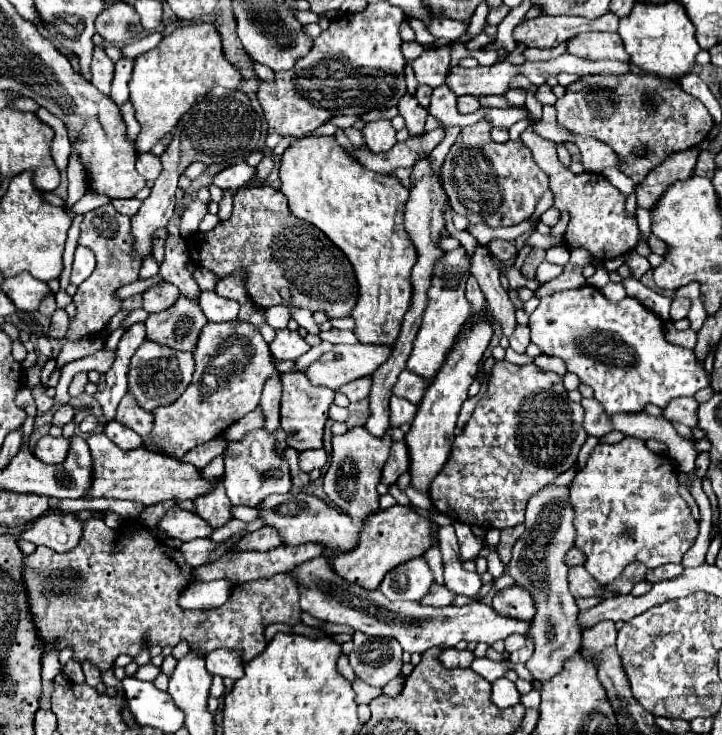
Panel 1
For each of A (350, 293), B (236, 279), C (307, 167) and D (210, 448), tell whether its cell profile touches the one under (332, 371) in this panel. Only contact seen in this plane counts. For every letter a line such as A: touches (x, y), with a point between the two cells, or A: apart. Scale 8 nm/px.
A: apart
B: apart
C: touches (375, 344)
D: apart

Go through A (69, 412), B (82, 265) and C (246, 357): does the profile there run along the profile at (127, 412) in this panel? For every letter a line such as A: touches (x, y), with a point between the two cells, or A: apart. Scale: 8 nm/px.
A: apart
B: apart
C: touches (151, 428)

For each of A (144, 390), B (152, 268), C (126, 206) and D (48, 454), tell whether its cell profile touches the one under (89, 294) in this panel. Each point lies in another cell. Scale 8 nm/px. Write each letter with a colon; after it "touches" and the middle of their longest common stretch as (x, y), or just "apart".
A: apart
B: touches (140, 268)
C: touches (118, 211)
D: apart

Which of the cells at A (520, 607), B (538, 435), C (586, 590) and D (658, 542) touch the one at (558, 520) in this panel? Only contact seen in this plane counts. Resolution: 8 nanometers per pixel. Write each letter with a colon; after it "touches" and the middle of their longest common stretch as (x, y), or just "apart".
A: touches (531, 595)
B: touches (527, 502)
C: touches (568, 585)
D: touches (573, 515)

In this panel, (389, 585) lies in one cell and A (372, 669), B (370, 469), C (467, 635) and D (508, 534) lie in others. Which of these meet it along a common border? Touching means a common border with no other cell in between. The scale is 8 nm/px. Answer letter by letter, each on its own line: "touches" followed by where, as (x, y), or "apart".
A: apart
B: apart
C: touches (398, 599)
D: apart

